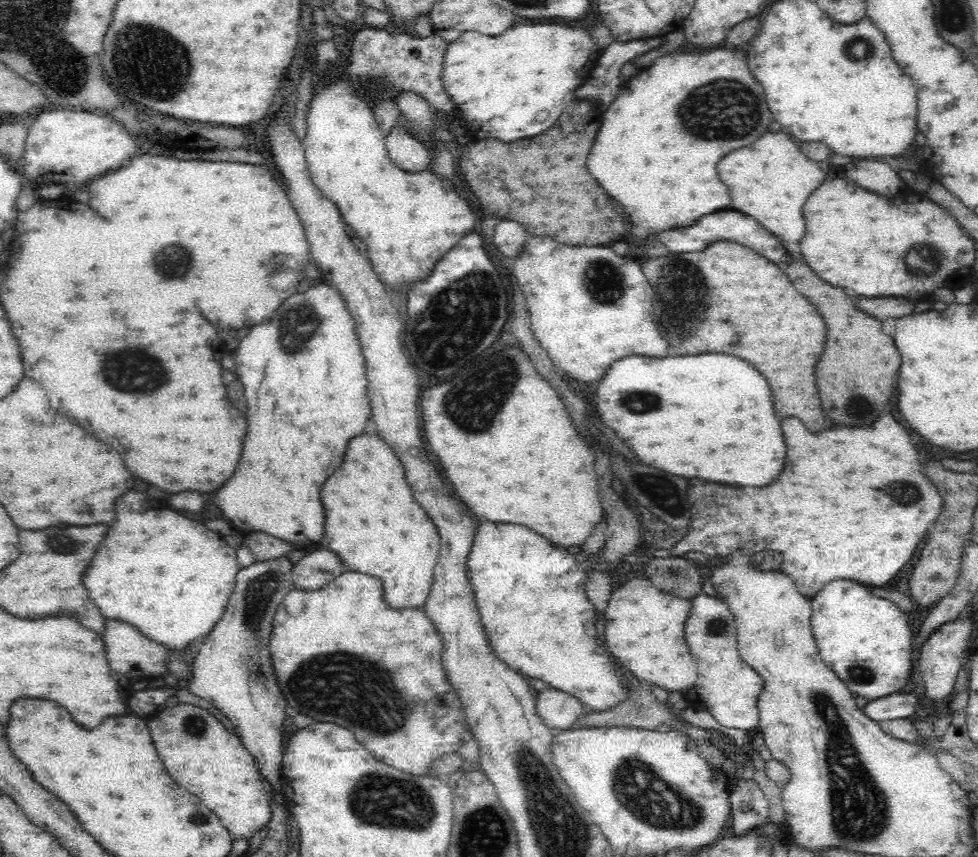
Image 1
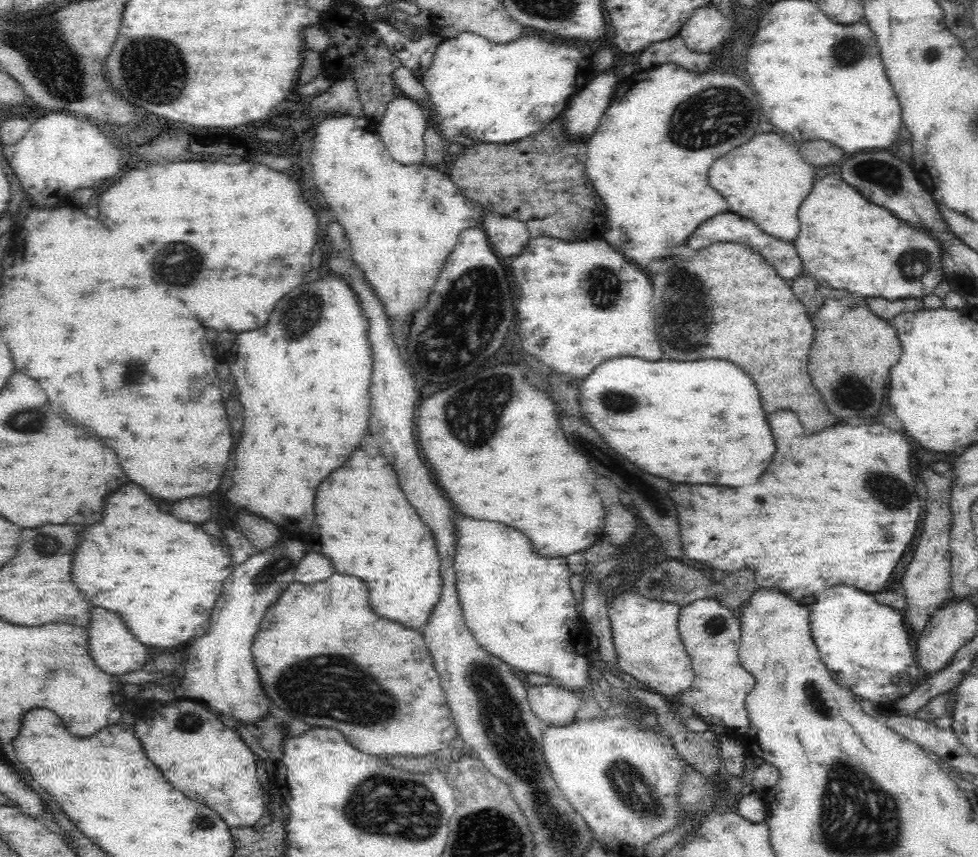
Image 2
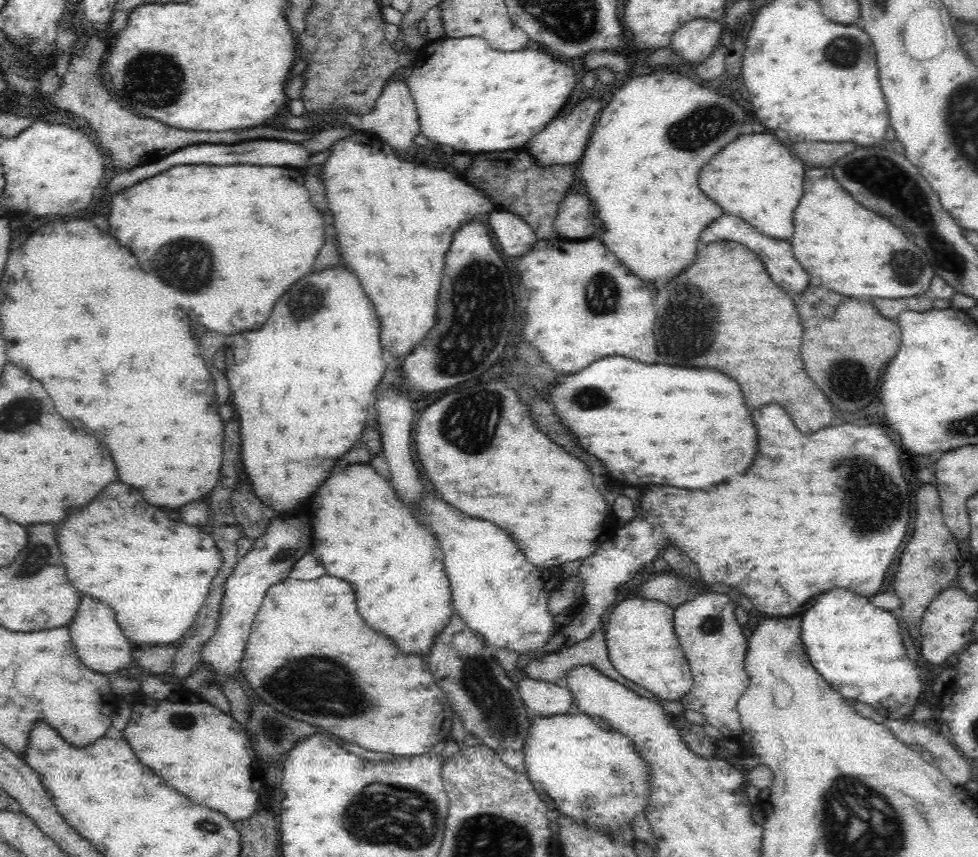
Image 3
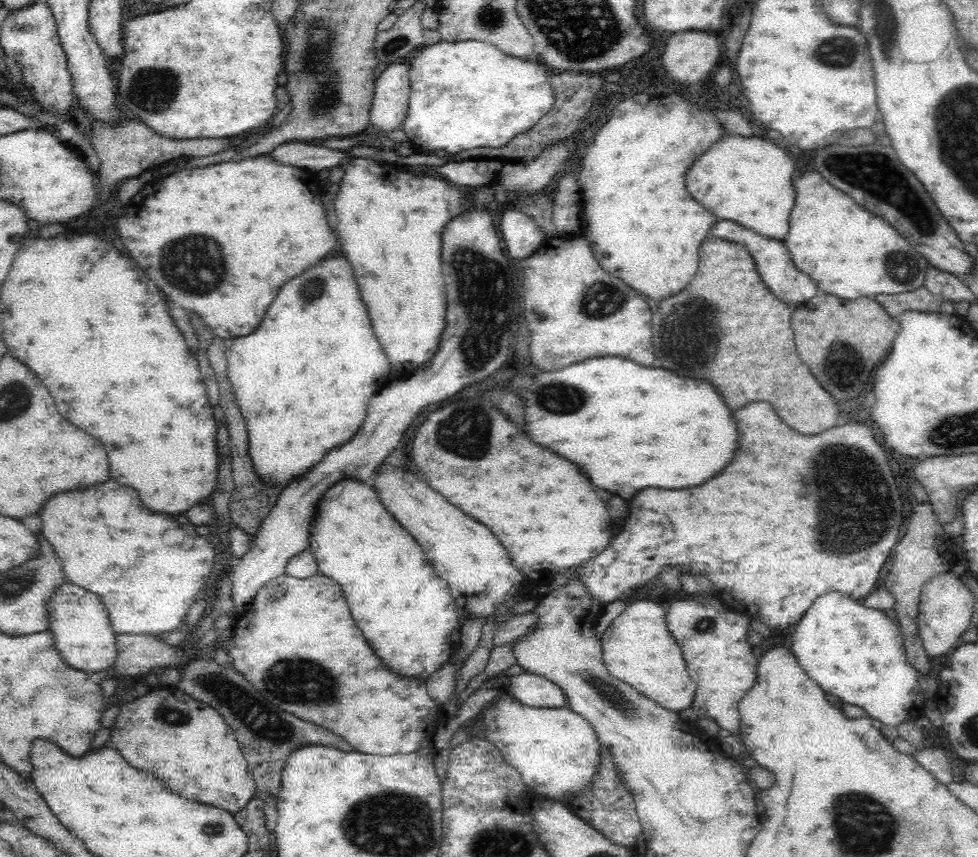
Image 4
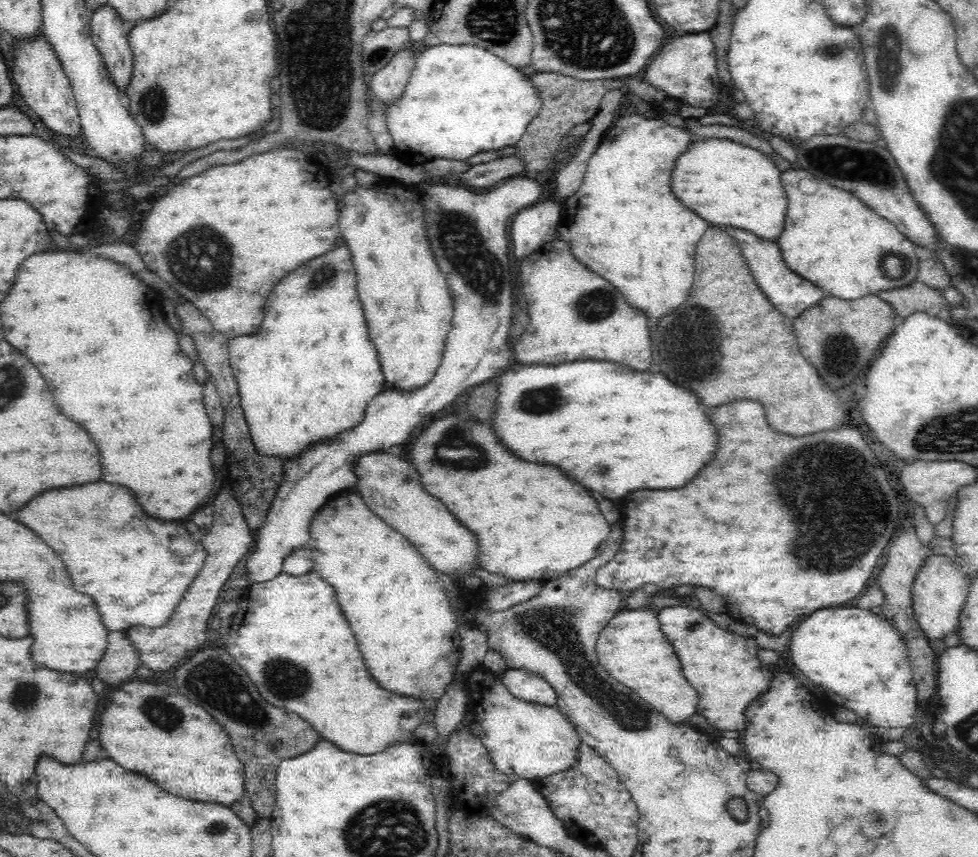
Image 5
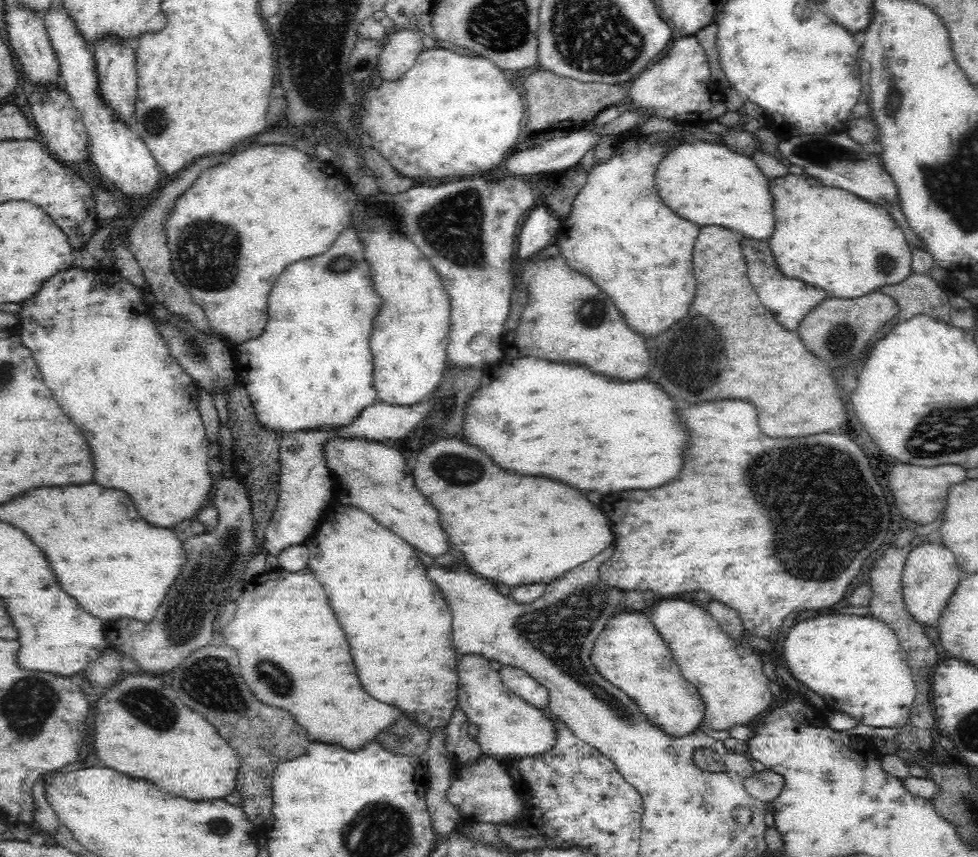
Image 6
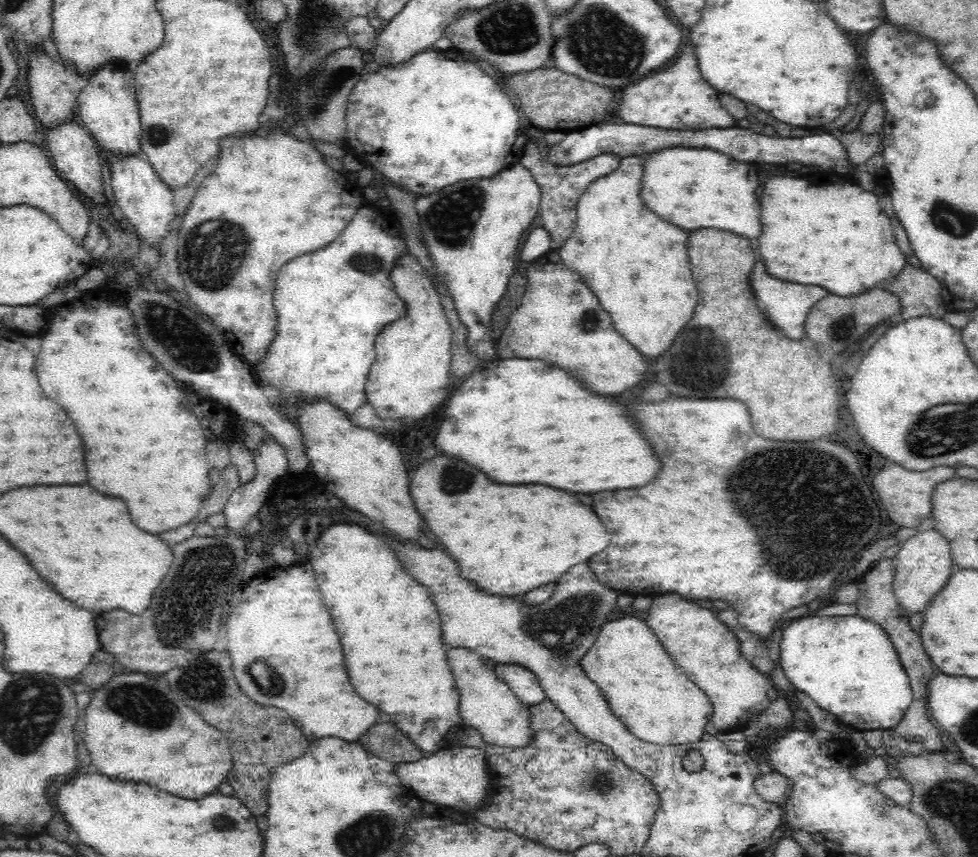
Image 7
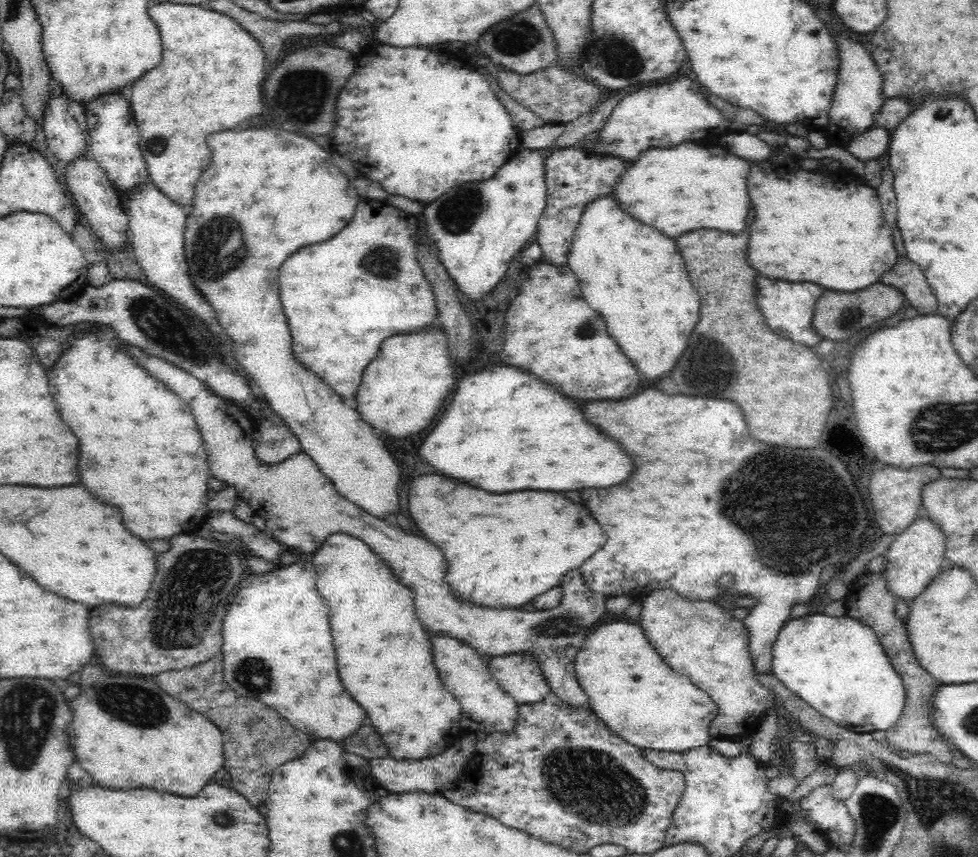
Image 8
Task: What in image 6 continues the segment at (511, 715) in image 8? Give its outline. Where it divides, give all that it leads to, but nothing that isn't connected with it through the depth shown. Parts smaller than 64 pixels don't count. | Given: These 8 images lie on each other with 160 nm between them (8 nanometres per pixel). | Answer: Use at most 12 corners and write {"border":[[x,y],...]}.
{"border":[[480,655],[457,662],[457,702],[483,756],[557,748],[555,720]]}

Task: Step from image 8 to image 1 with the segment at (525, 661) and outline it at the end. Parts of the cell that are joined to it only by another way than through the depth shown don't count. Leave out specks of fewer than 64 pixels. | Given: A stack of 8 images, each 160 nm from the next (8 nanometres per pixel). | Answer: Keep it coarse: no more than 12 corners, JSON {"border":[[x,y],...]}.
{"border":[[552,688],[536,693],[537,713],[553,731],[570,730],[582,703]]}

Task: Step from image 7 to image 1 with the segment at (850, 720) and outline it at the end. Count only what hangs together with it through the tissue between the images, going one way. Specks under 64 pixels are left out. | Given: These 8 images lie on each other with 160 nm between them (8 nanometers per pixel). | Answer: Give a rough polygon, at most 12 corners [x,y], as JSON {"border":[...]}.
{"border":[[850,580],[812,598],[820,658],[852,693],[902,691],[906,614]]}

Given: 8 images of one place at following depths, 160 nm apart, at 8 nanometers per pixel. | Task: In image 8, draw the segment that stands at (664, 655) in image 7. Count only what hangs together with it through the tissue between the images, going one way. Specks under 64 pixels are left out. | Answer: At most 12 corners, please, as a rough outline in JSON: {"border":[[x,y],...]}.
{"border":[[638,624],[586,638],[575,671],[634,747],[712,740],[715,702]]}

